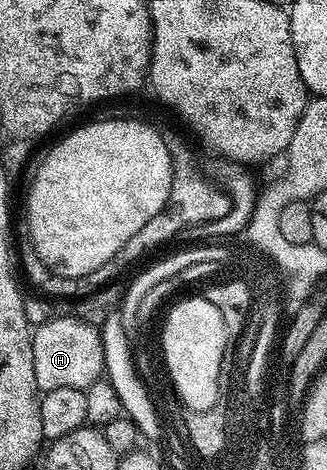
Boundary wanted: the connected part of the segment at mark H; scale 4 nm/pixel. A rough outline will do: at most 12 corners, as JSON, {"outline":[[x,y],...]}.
{"outline":[[76,317],[32,332],[38,392],[106,374],[98,328]]}

